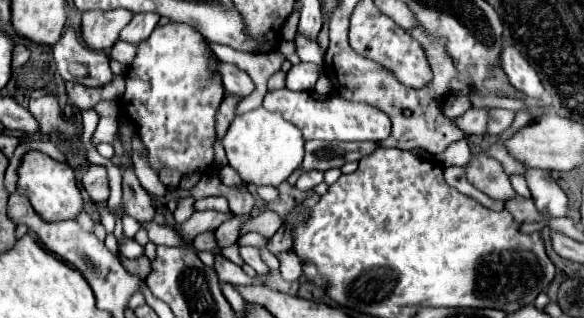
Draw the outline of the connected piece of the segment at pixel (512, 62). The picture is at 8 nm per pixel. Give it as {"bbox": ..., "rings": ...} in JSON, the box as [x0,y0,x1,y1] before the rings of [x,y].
{"bbox":[503,45,543,97],"rings":[[[513,45],[503,47],[503,71],[507,73],[509,81],[521,89],[529,97],[541,97],[543,95],[543,85],[535,73],[535,69],[529,65],[529,61],[515,49]]]}

